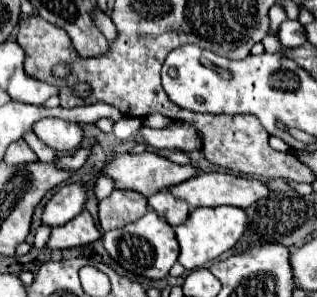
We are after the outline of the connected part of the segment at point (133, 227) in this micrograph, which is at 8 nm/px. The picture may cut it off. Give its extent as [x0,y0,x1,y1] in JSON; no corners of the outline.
[103,210,179,280]

